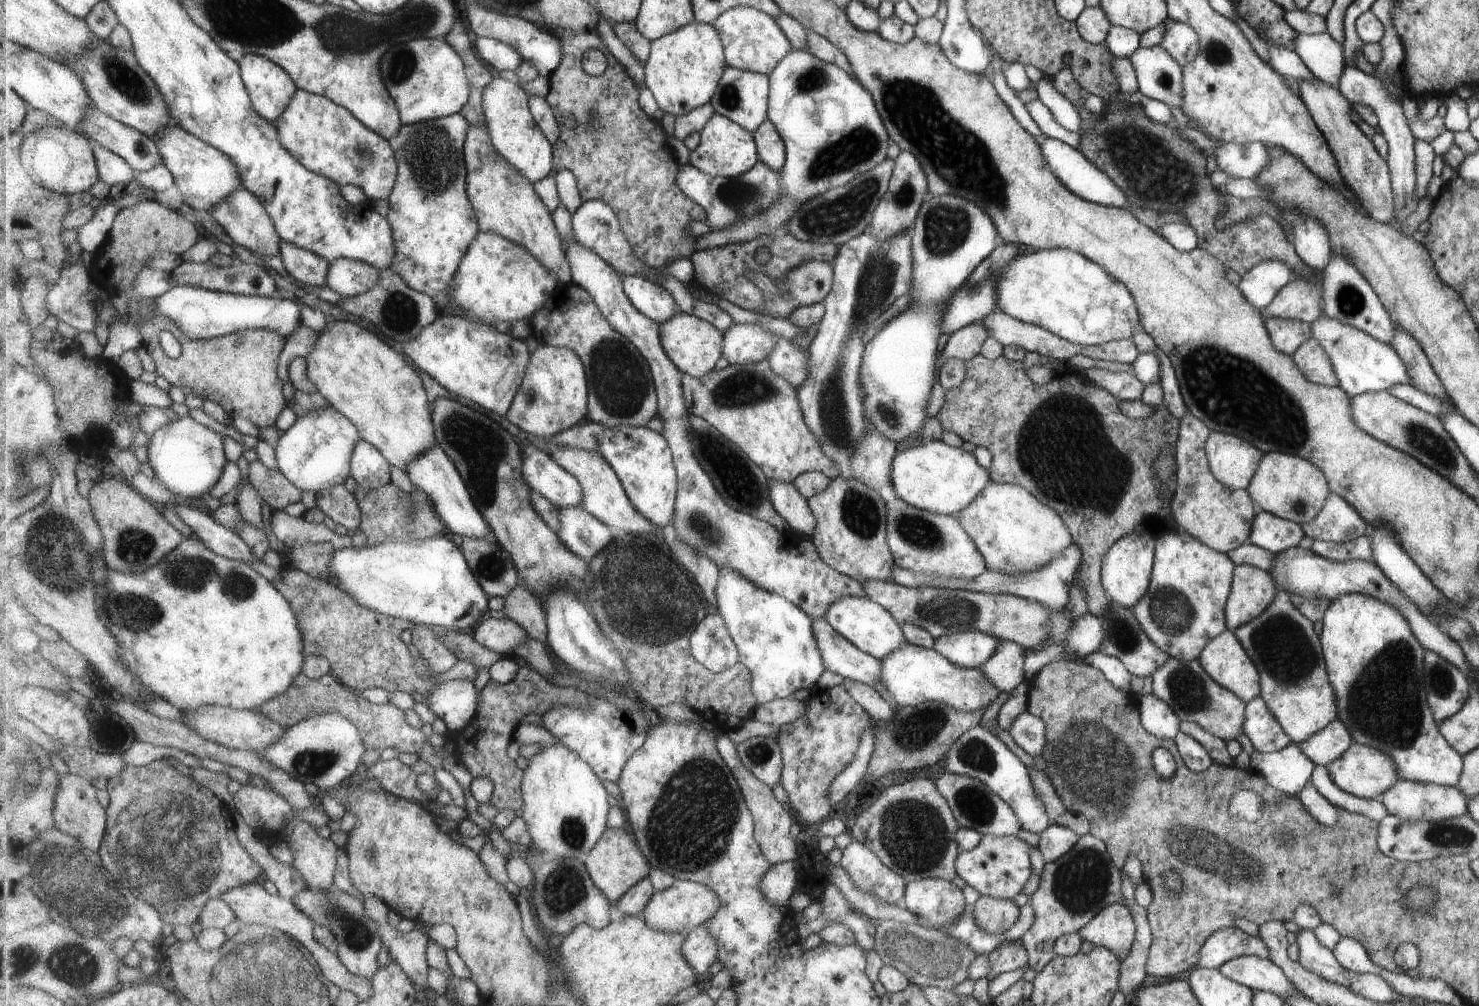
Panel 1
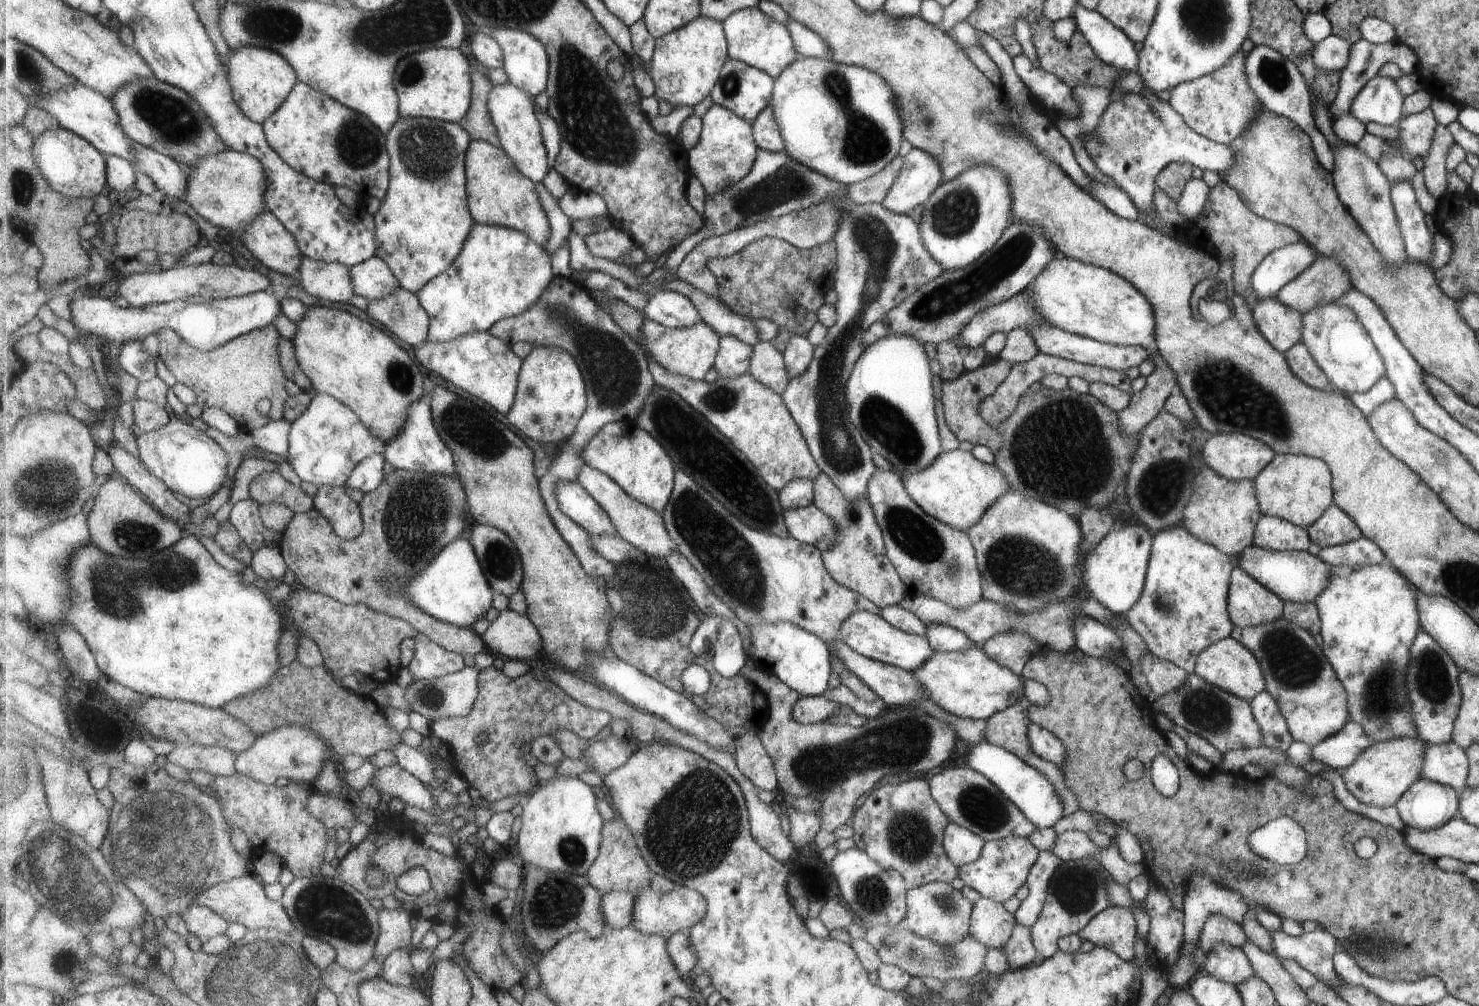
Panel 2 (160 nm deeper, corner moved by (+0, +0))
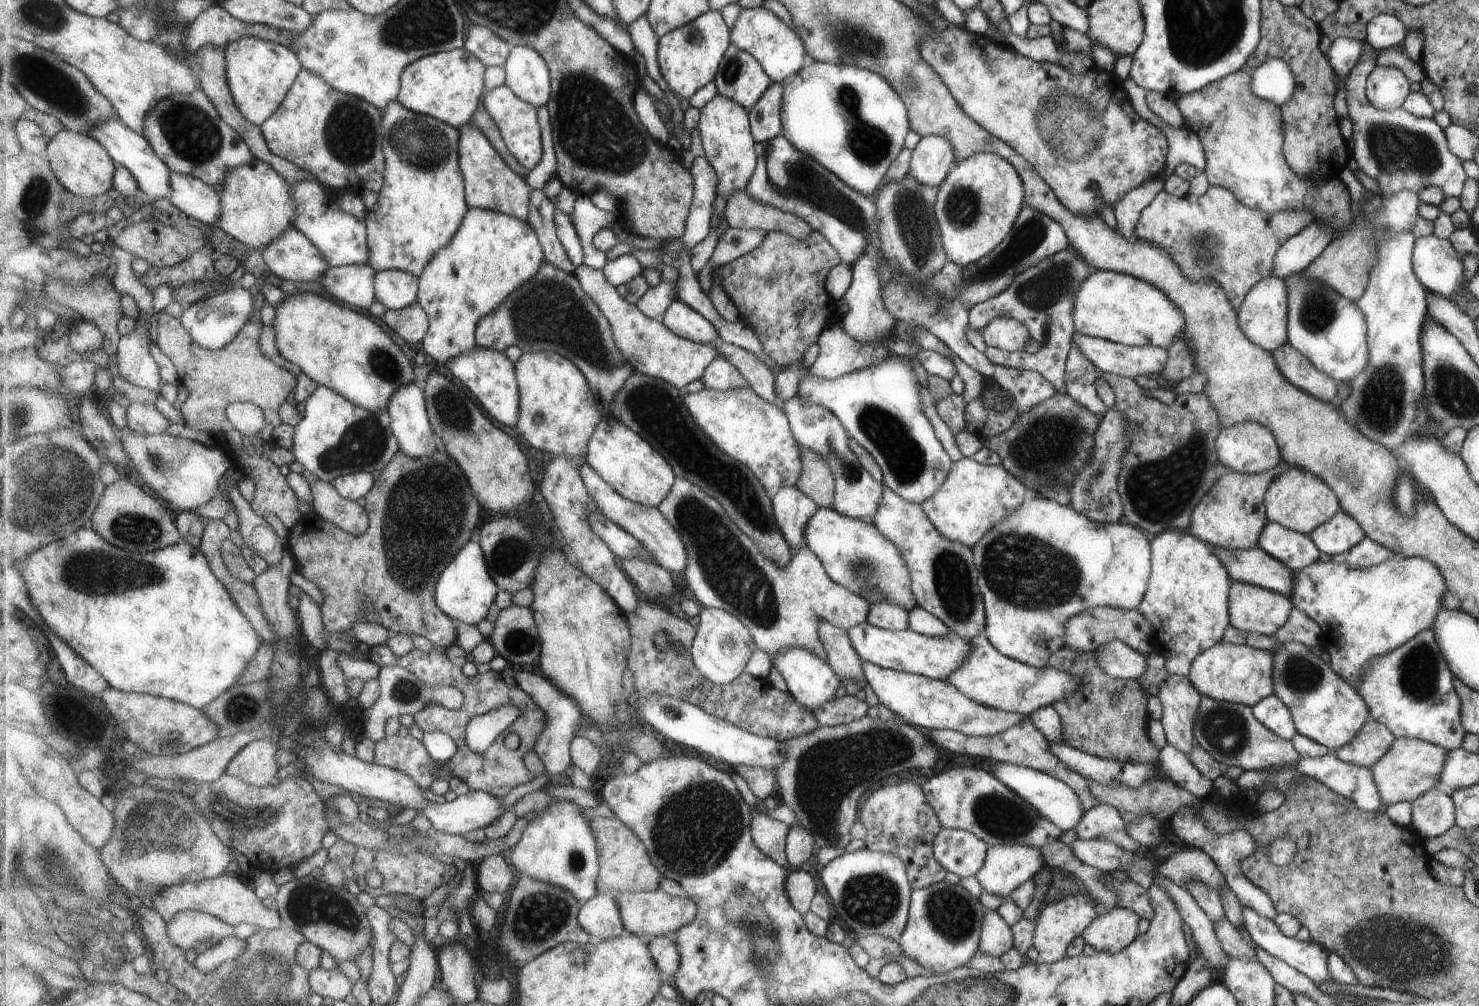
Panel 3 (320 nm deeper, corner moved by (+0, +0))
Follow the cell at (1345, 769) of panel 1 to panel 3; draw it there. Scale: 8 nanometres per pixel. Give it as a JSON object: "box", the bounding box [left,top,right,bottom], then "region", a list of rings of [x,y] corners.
{"box":[1369,737,1449,806],"region":[[[1395,737],[1385,756],[1369,767],[1380,802],[1388,806],[1403,800],[1411,802],[1424,792],[1437,787],[1448,752],[1449,750],[1431,744],[1429,741]]]}

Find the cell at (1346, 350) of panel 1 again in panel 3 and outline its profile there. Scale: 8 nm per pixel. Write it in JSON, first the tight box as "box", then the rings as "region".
{"box":[1283,272,1368,383],"region":[[[1301,272],[1287,275],[1283,281],[1288,299],[1286,342],[1296,348],[1319,372],[1332,377],[1337,383],[1343,383],[1360,373],[1368,360],[1368,343],[1367,324],[1359,306],[1325,283],[1304,277]]]}

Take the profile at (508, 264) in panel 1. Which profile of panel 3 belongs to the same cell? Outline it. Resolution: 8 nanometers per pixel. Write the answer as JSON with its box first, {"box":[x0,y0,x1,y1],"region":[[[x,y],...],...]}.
{"box":[417,208,545,365],"region":[[[471,208],[456,235],[440,248],[420,274],[417,302],[428,312],[430,327],[422,340],[426,354],[446,365],[475,347],[478,320],[489,315],[545,262],[544,248],[528,220],[493,209]]]}

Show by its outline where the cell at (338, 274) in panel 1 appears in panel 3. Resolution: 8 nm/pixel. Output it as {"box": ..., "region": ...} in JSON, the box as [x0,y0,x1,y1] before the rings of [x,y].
{"box":[376,269,420,310],"region":[[[385,269],[376,273],[376,300],[387,309],[401,310],[419,300],[420,277],[413,273]]]}

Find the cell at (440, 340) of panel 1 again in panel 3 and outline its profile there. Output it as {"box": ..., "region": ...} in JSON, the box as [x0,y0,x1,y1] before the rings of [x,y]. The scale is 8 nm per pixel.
{"box":[445,346,520,434],"region":[[[477,346],[468,355],[461,355],[459,359],[452,360],[445,366],[473,392],[478,402],[489,412],[489,416],[515,434],[514,429],[520,419],[520,384],[516,373],[516,363],[509,360],[505,352]]]}

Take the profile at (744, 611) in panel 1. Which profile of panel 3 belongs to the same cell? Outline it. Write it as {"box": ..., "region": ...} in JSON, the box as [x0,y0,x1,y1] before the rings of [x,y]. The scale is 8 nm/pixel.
{"box":[772,647,839,711],"region":[[[795,647],[772,660],[787,681],[789,692],[808,711],[813,711],[835,696],[839,684],[836,672],[808,650]]]}

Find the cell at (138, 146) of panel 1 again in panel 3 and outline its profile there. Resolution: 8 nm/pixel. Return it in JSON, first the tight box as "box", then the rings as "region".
{"box":[169,170,222,225],"region":[[[173,170],[169,200],[182,210],[184,216],[191,216],[207,225],[216,225],[222,215],[218,188],[197,177],[175,173]]]}

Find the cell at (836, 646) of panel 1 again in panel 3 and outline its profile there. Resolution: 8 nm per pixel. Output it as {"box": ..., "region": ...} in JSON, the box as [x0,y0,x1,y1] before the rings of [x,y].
{"box":[862,661,1031,737],"region":[[[862,661],[862,671],[866,683],[877,696],[878,702],[920,730],[949,729],[967,736],[986,737],[997,735],[1009,727],[1031,720],[1029,715],[1003,712],[977,704],[947,681],[884,669],[867,661]]]}

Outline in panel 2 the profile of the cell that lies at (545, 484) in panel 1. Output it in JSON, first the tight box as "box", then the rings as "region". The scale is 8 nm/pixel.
{"box":[557,480,618,536],"region":[[[561,480],[557,484],[557,502],[564,514],[567,514],[569,518],[575,520],[591,534],[618,536],[617,528],[615,528],[613,520],[609,518],[609,514],[579,482]]]}

